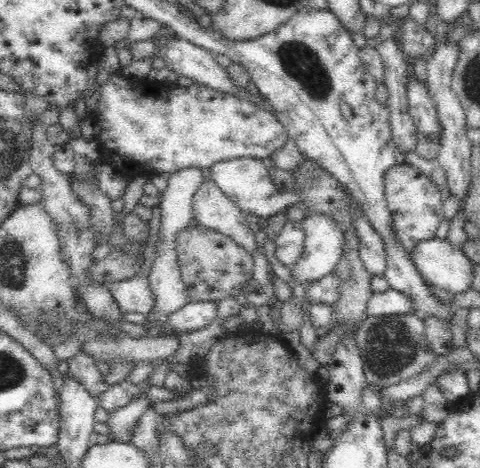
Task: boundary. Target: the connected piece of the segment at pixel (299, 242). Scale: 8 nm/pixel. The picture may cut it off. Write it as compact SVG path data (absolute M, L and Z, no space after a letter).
M288 219L274 240L276 258L292 270L303 255L305 245L305 232L301 221Z

